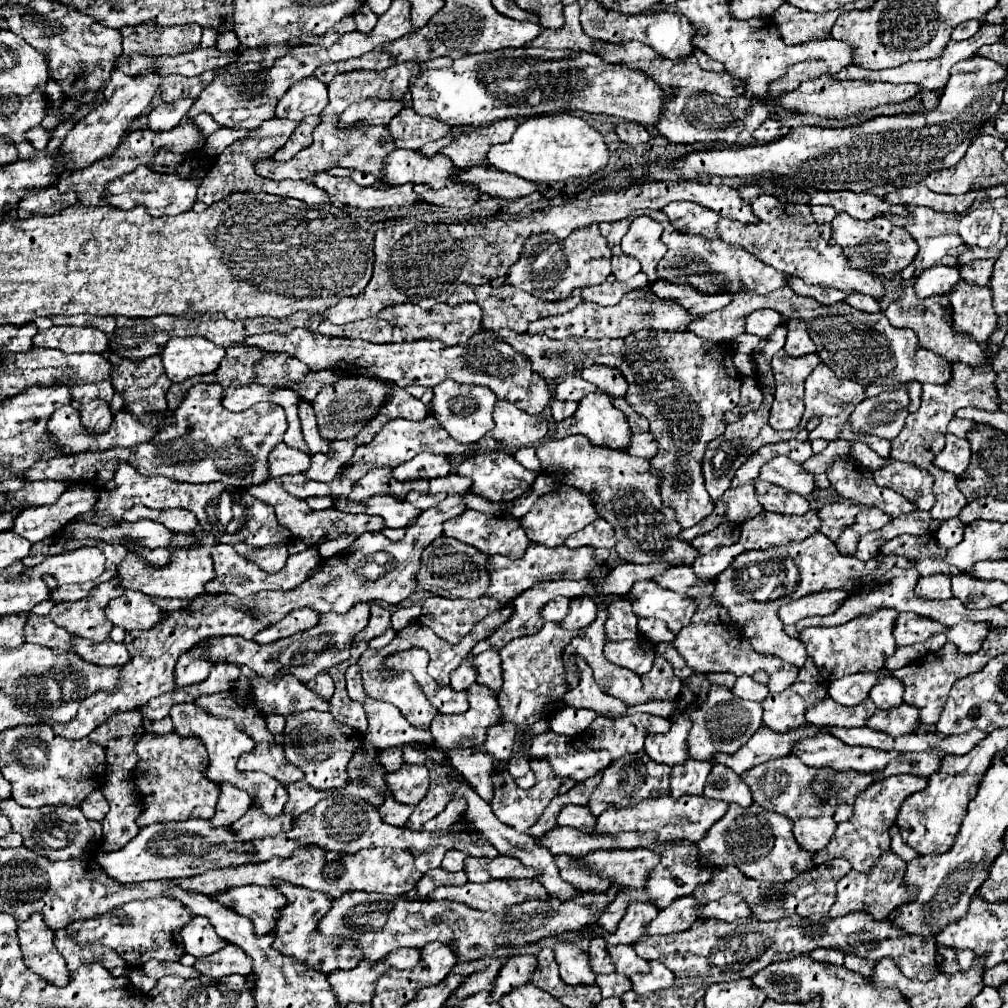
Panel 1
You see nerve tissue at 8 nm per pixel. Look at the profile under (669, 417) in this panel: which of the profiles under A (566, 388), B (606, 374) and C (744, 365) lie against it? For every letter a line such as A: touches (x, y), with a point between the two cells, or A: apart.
A: touches (570, 374)
B: touches (610, 367)
C: touches (734, 364)

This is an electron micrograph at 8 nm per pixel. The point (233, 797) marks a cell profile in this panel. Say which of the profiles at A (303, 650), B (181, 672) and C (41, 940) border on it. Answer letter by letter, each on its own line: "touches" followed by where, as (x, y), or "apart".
A: apart
B: apart
C: apart

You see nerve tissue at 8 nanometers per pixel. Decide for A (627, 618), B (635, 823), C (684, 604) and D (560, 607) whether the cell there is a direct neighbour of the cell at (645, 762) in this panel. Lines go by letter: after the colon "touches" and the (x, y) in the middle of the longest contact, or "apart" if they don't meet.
A: apart
B: touches (631, 802)
C: apart
D: apart

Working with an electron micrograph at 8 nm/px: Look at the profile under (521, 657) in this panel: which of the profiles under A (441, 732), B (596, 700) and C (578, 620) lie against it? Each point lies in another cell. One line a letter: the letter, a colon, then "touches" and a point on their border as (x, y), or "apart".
A: touches (498, 722)
B: touches (563, 696)
C: touches (570, 628)

